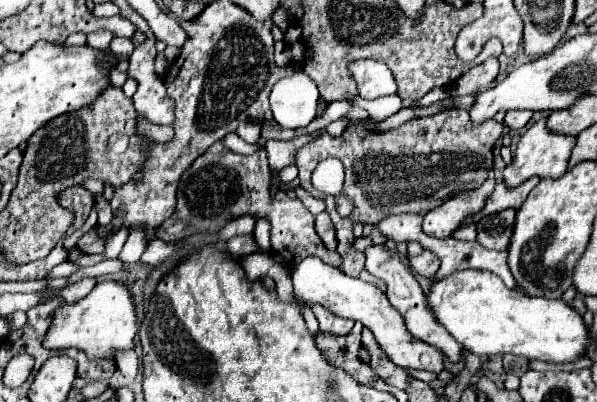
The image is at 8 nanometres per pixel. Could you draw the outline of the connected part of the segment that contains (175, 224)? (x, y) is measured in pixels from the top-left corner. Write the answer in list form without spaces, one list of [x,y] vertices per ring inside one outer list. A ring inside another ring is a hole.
[[[222,141],[214,143],[206,153],[202,153],[182,175],[178,185],[178,205],[176,211],[158,227],[156,237],[162,241],[178,241],[188,235],[188,227],[196,231],[220,231],[220,223],[230,221],[240,215],[252,215],[256,219],[266,217],[272,223],[272,251],[288,253],[292,263],[300,263],[300,259],[314,255],[324,259],[324,263],[342,269],[342,257],[334,251],[328,251],[320,237],[314,231],[314,217],[300,203],[300,199],[290,199],[282,191],[272,191],[270,169],[266,159],[266,149],[244,157],[232,153],[224,147]]]

